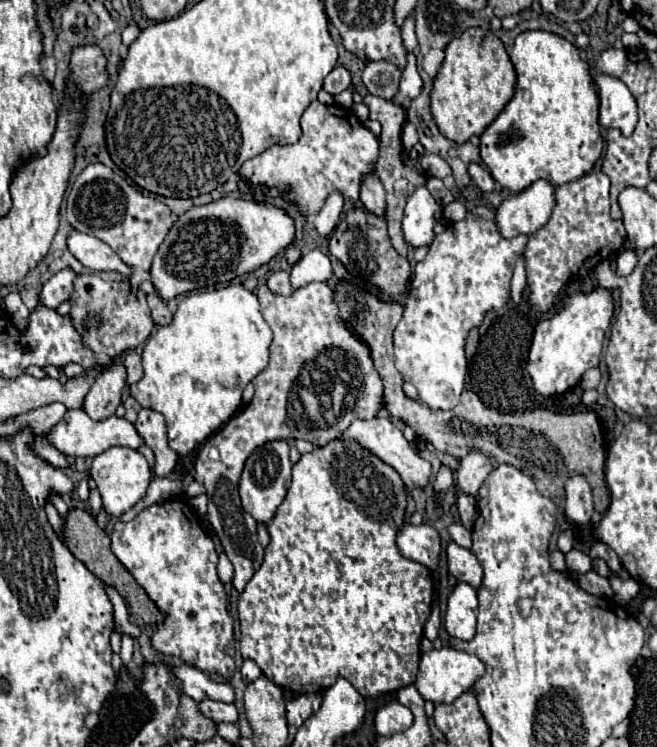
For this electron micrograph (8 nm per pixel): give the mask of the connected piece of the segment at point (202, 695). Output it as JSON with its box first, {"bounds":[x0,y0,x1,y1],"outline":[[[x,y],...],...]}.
{"bounds":[174,667,234,703],"outline":[[[174,667],[174,675],[182,681],[184,693],[194,701],[214,699],[222,703],[234,703],[234,687],[228,681],[214,681],[204,671],[196,667]]]}

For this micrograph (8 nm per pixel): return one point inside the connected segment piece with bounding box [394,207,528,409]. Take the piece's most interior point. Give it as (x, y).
(467, 272)

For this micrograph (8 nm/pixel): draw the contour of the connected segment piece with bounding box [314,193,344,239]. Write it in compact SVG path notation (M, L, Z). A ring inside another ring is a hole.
M332 193L330 199L326 199L324 209L322 209L322 211L316 215L316 219L314 219L314 227L316 227L316 231L318 231L320 237L324 237L324 239L330 237L330 233L334 231L334 227L336 227L336 223L338 223L338 217L340 217L340 213L342 213L342 207L344 207L342 195Z

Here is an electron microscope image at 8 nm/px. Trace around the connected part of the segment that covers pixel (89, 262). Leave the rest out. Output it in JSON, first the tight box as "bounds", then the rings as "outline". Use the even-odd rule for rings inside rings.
{"bounds":[66,229,132,277],"outline":[[[72,229],[66,239],[66,245],[70,253],[92,271],[120,271],[126,277],[132,275],[132,269],[122,263],[122,259],[118,259],[116,251],[110,245],[102,243],[98,237]]]}

